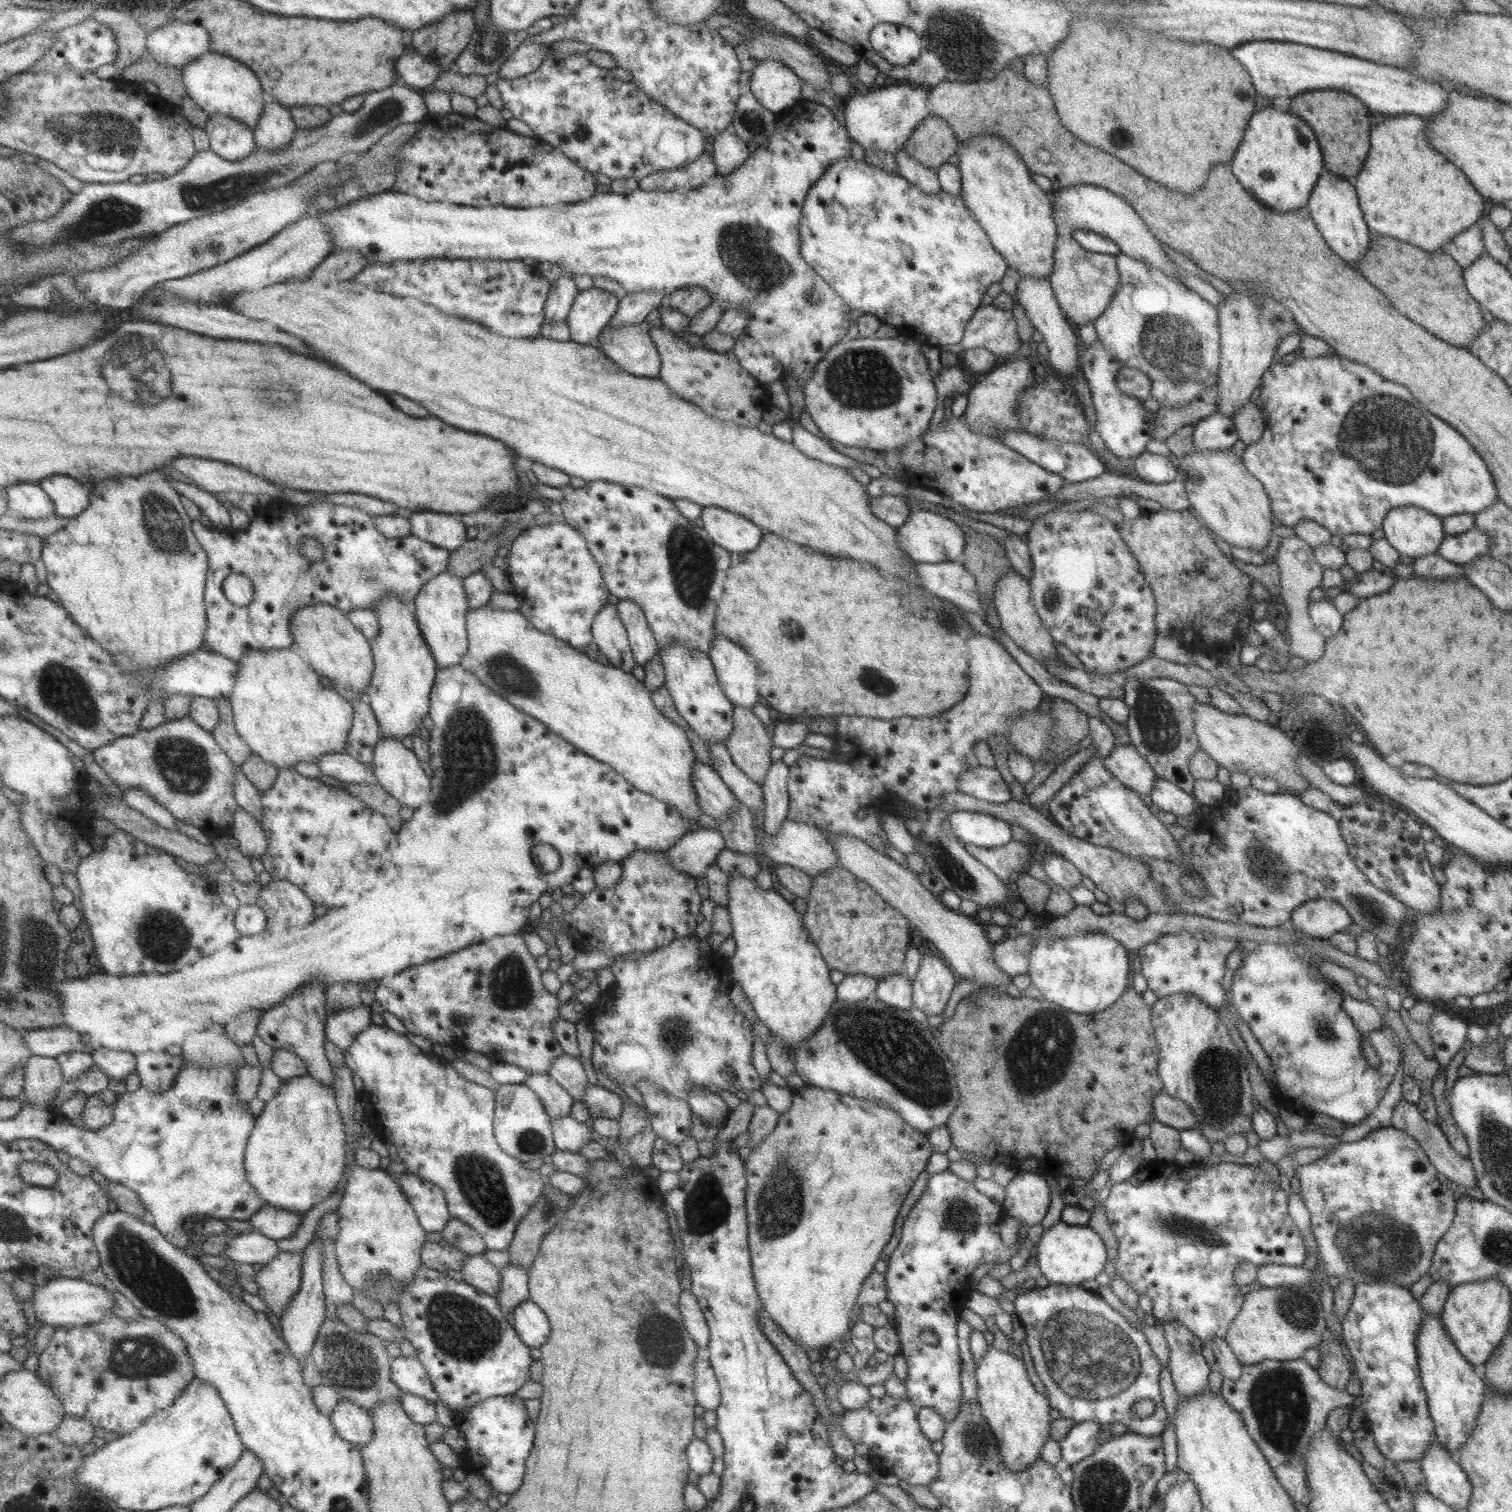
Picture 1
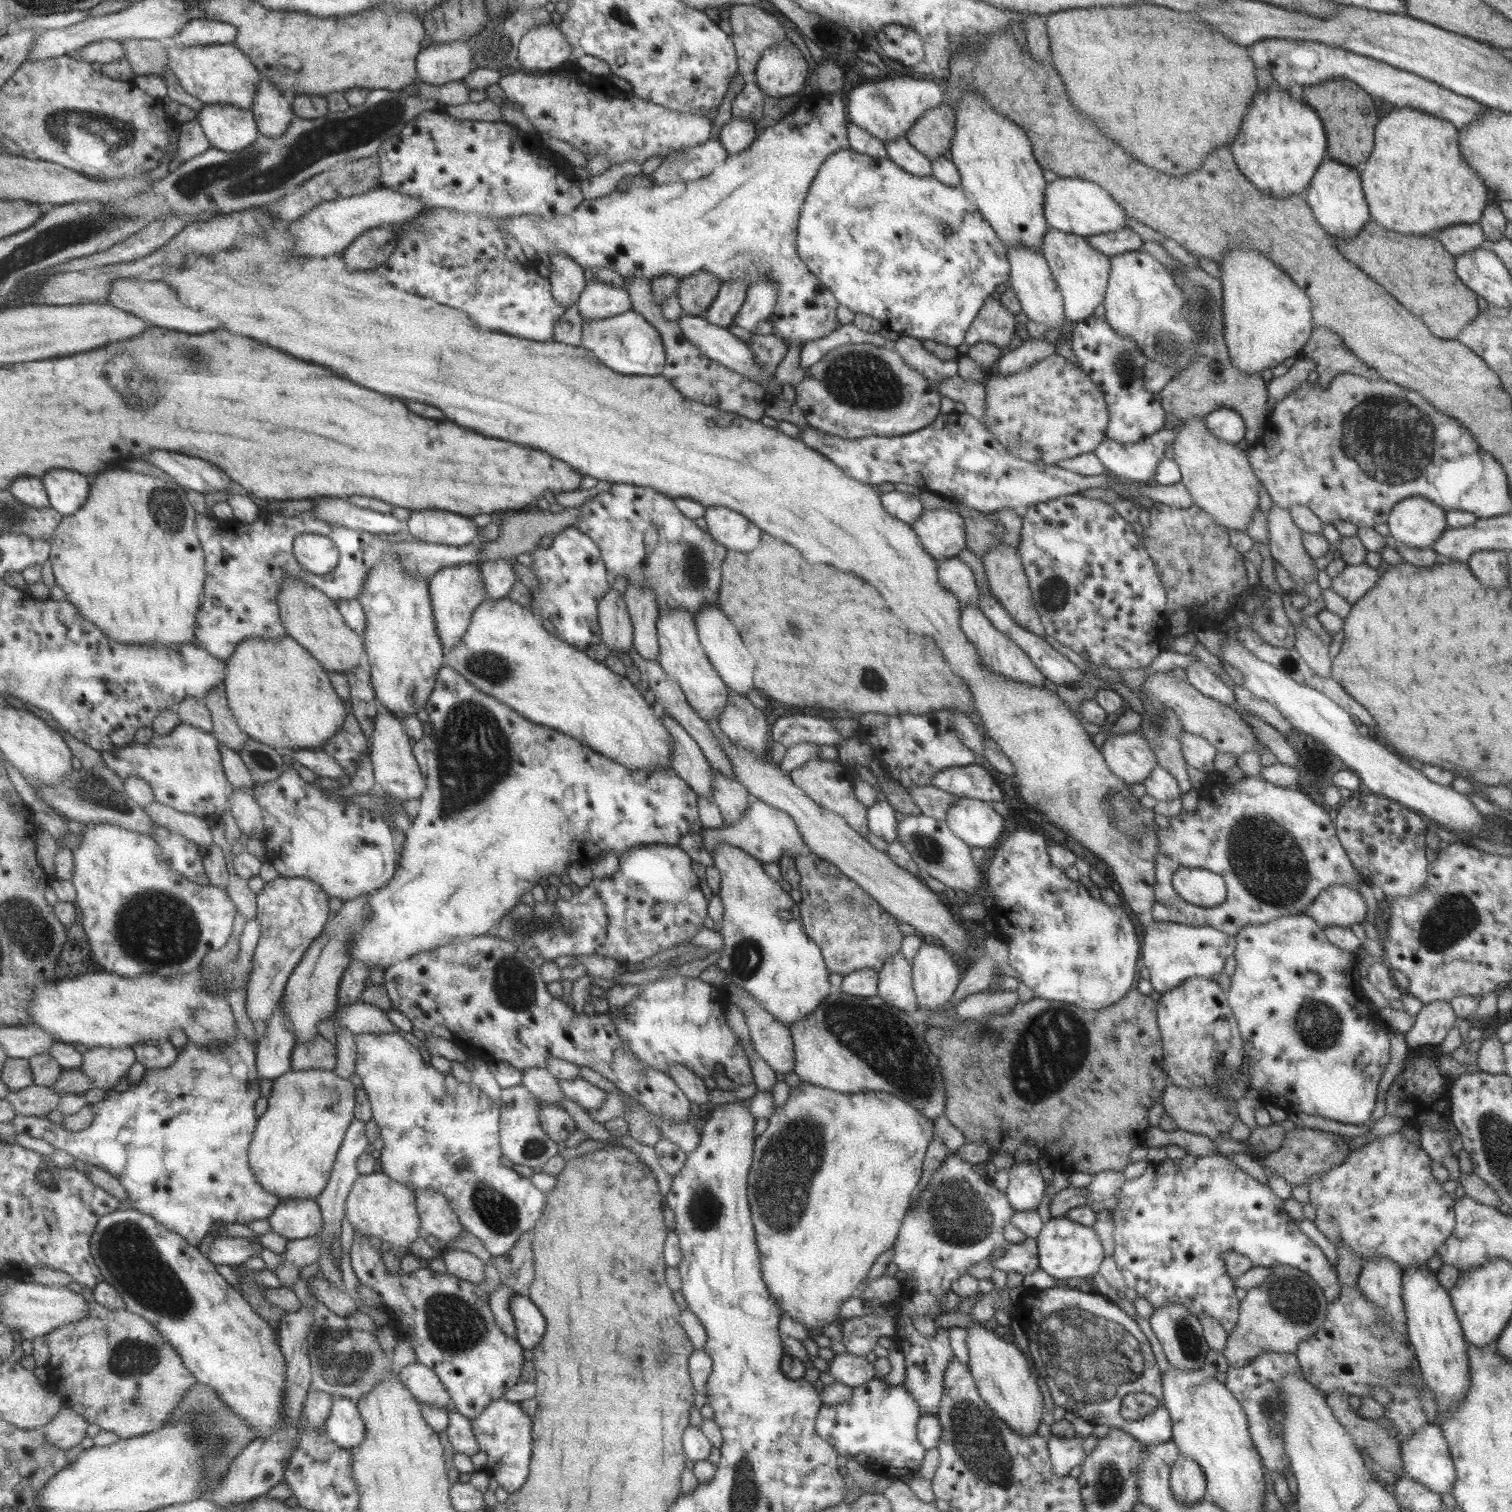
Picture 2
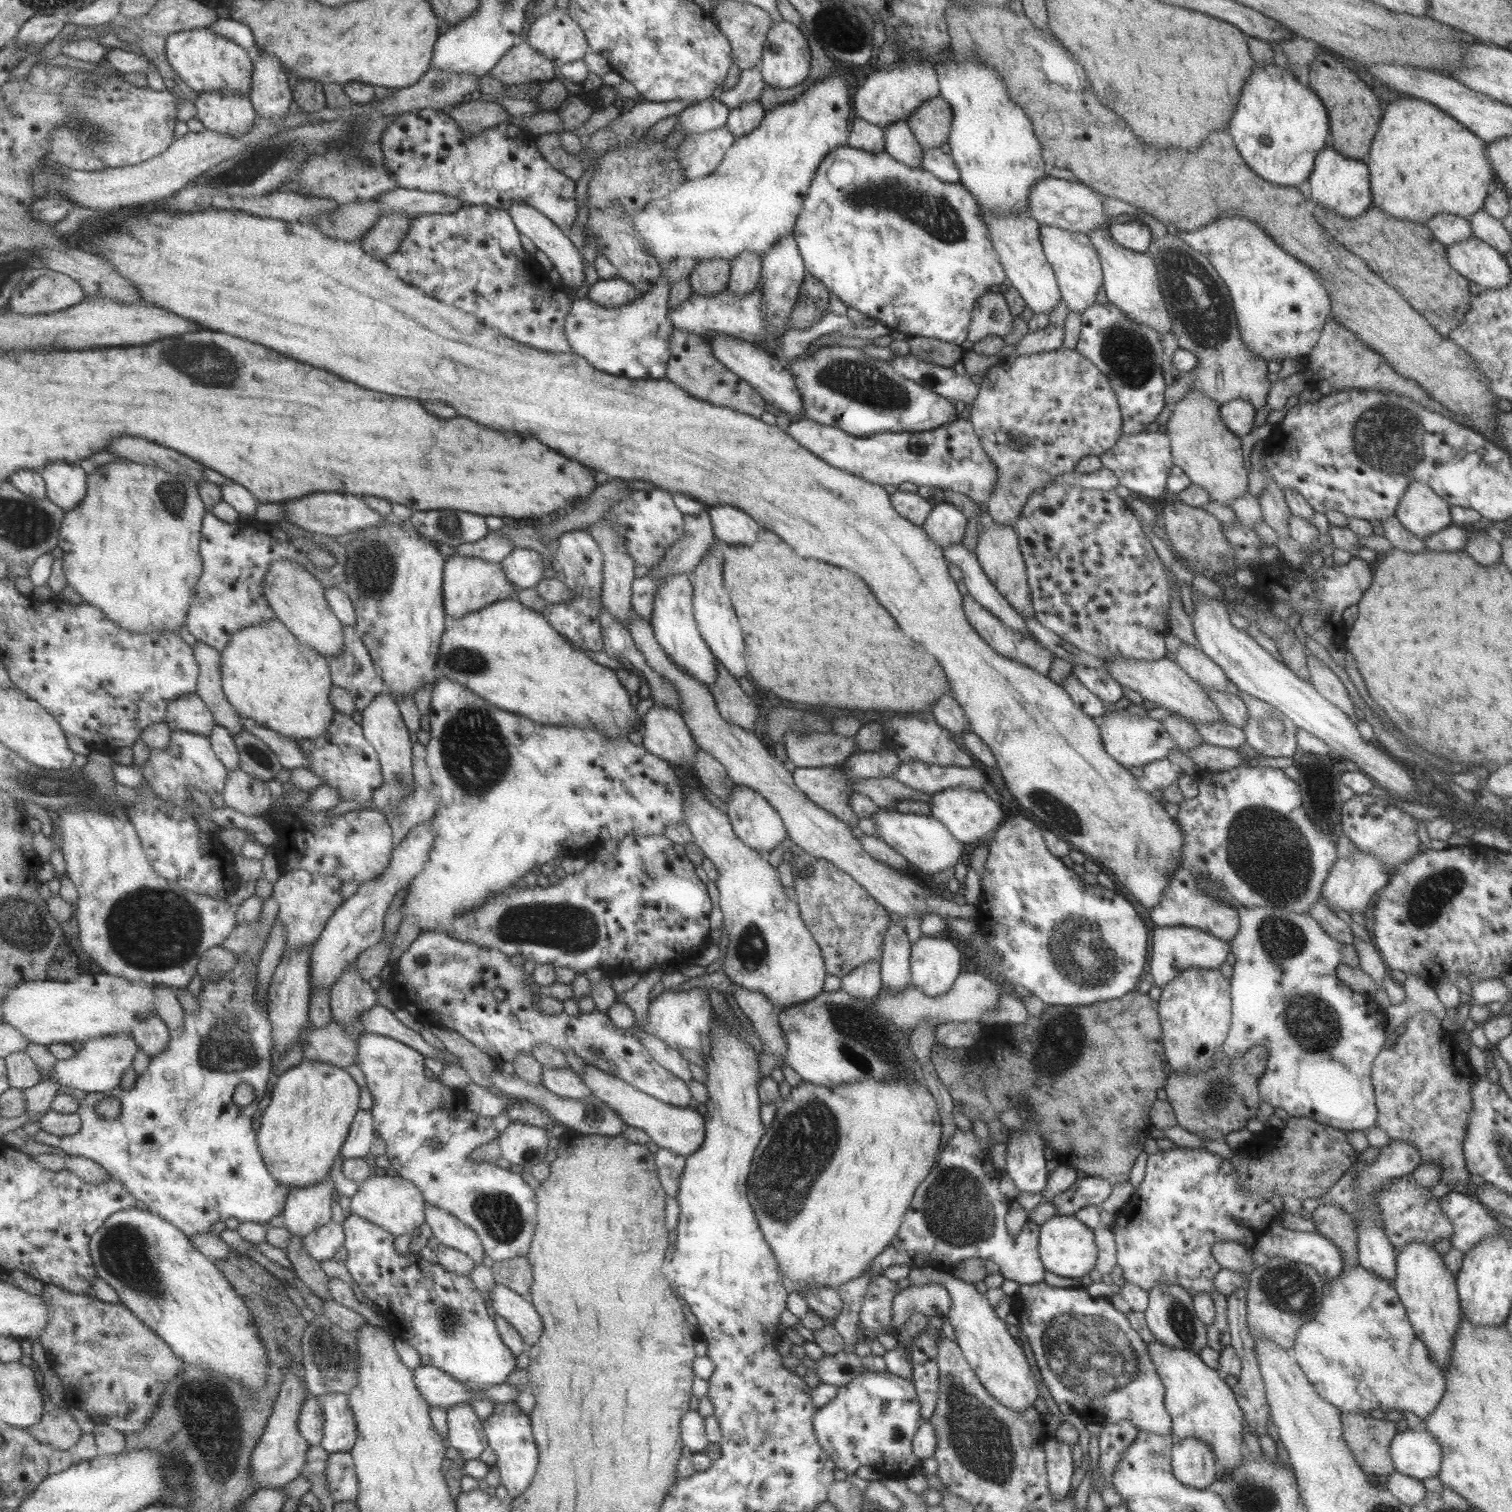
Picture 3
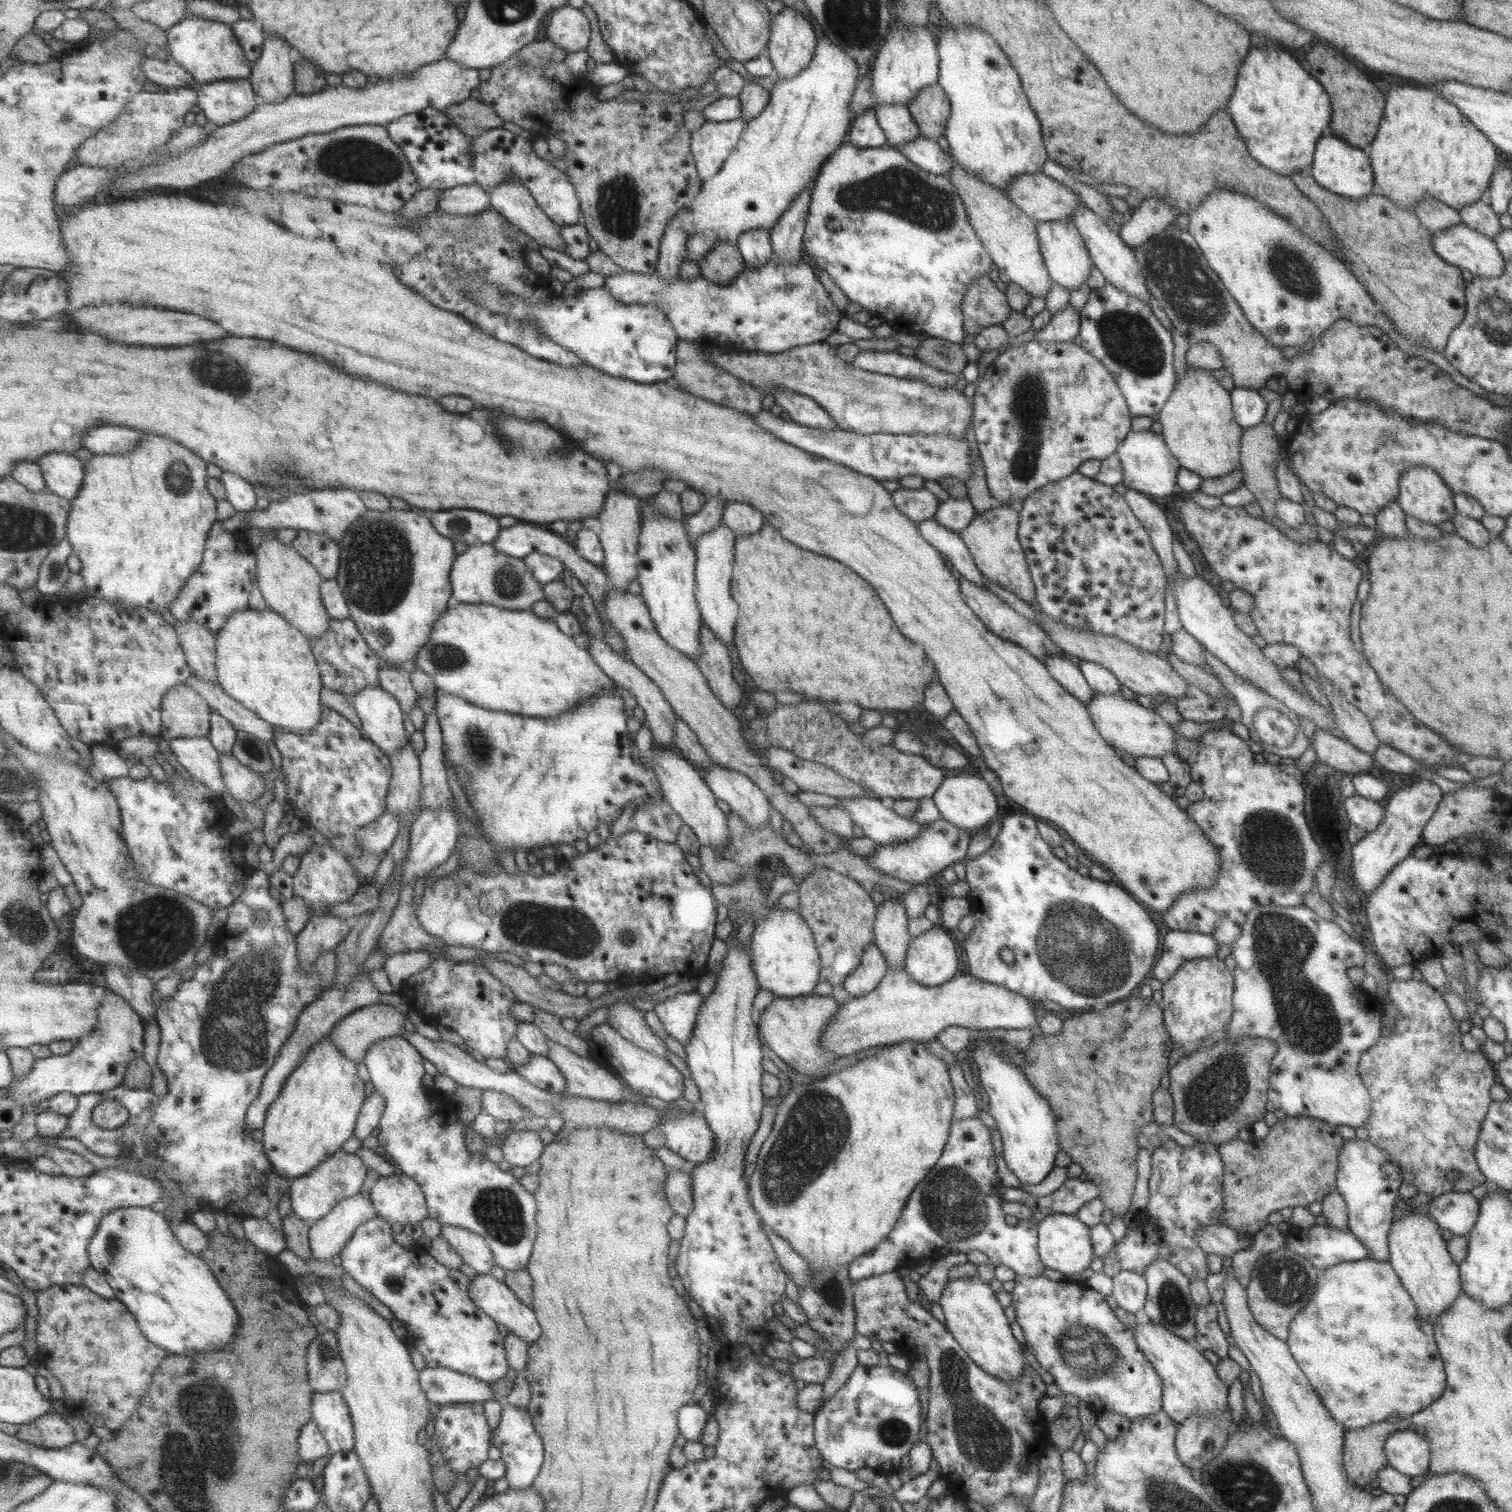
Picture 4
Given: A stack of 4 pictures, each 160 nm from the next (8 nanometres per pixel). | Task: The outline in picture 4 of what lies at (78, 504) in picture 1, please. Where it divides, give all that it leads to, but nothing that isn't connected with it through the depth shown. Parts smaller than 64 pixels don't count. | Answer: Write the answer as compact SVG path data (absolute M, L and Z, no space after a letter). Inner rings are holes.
M49 454L39 462L47 487L72 501L84 487L86 463L74 454Z

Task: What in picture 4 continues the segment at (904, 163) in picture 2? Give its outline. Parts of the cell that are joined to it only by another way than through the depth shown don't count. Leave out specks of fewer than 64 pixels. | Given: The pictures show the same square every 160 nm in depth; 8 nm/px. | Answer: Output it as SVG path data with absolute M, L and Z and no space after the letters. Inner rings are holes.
M905 104L877 106L874 113L877 124L886 136L886 146L898 150L898 146L918 137L919 129Z

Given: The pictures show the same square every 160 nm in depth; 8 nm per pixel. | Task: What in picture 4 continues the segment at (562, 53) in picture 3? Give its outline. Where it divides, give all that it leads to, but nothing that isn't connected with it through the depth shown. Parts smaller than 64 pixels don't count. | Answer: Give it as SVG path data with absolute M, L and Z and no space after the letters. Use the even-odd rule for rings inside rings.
M563 6L549 15L543 25L545 39L565 52L586 50L589 42L589 21L577 8Z

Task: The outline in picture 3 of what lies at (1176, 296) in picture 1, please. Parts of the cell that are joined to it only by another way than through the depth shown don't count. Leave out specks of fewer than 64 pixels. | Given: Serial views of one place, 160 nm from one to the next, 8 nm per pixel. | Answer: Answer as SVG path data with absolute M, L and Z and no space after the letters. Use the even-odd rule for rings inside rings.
M1107 227L1091 230L1087 236L1101 264L1102 287L1108 302L1120 309L1133 322L1153 328L1159 336L1172 333L1171 317L1165 308L1164 298L1159 288L1157 270L1148 254L1118 246L1111 239Z

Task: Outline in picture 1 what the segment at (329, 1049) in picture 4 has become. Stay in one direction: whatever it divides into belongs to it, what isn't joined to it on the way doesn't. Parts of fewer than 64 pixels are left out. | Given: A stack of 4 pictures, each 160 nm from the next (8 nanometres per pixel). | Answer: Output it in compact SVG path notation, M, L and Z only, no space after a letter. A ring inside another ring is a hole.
M307 1074L284 1082L279 1094L264 1105L256 1118L256 1128L251 1133L246 1152L246 1170L249 1182L265 1199L267 1205L283 1210L306 1213L316 1209L343 1181L347 1168L348 1133L341 1118L333 1084L324 1084Z

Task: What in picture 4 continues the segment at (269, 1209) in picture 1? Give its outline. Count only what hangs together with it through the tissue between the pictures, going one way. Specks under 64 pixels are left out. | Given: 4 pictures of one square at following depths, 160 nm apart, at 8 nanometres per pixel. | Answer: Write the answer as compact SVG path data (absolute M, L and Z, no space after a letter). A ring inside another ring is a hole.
M343 1149L336 1152L321 1164L313 1173L305 1177L293 1179L291 1182L290 1199L292 1200L292 1210L294 1213L303 1218L305 1223L313 1225L325 1218L325 1215L331 1212L339 1202L359 1195L363 1184L367 1179L368 1167L365 1166L364 1160L360 1158L358 1152L345 1153Z

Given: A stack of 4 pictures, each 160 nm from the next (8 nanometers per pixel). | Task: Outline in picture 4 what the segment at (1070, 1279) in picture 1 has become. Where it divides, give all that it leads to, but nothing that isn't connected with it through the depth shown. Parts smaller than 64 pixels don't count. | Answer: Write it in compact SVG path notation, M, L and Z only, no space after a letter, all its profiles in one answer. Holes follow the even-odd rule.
M1061 1213L1045 1215L1045 1218L1037 1222L1037 1226L1037 1250L1043 1266L1057 1270L1064 1276L1079 1275L1088 1268L1094 1256L1090 1233L1088 1227L1077 1220L1075 1215Z

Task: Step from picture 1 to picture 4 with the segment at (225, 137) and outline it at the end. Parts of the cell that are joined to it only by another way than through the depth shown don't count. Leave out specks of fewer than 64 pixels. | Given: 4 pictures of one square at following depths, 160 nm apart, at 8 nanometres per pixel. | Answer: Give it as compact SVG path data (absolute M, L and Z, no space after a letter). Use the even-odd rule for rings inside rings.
M249 78L207 82L198 90L198 94L198 105L204 116L217 126L249 116L260 99Z

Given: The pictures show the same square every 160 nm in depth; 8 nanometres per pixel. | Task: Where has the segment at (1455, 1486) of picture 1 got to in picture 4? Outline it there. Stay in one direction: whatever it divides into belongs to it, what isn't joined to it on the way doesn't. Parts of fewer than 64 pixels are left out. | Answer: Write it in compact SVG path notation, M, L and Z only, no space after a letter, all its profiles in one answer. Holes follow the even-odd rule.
M1397 1430L1385 1439L1384 1453L1391 1468L1407 1476L1426 1476L1430 1450L1421 1431Z

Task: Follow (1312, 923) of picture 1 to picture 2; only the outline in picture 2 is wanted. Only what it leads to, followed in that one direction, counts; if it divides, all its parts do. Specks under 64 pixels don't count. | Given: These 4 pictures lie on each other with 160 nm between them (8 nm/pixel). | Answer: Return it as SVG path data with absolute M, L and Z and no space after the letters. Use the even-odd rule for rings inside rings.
M1338 884L1322 890L1302 913L1312 918L1320 927L1332 924L1345 928L1364 922L1365 912L1367 910L1361 894Z

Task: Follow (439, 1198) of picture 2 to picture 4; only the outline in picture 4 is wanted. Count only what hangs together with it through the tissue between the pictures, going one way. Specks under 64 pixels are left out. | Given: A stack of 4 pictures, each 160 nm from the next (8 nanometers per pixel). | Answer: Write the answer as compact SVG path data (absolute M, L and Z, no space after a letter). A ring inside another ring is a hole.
M442 1224L439 1236L449 1240L464 1258L465 1264L478 1270L481 1275L489 1274L491 1268L497 1265L494 1252L483 1236L449 1224Z

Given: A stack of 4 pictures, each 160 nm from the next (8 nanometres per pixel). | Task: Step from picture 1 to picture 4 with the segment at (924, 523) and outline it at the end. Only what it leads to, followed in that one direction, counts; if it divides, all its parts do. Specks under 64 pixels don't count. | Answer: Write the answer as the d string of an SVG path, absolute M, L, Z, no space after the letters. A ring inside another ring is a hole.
M966 496L965 498L949 498L940 502L932 518L947 530L959 533L975 515L970 500Z

